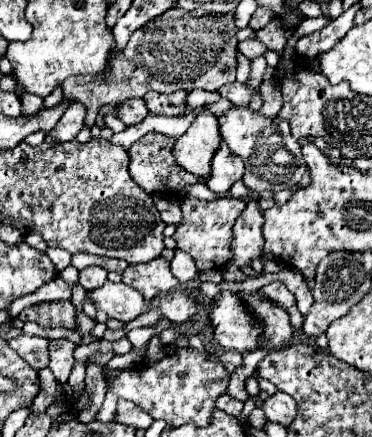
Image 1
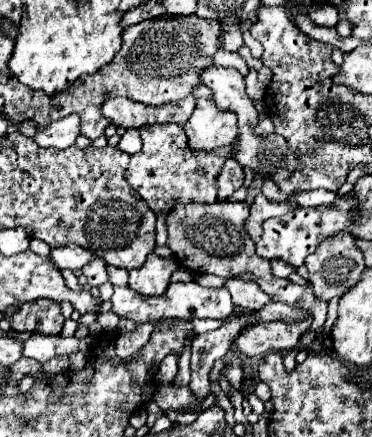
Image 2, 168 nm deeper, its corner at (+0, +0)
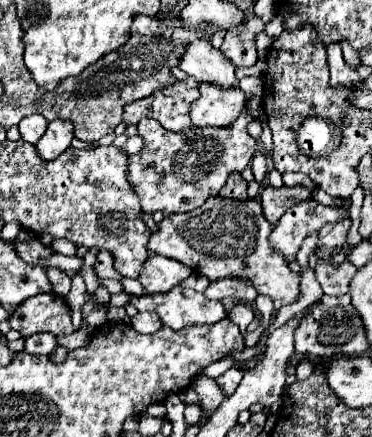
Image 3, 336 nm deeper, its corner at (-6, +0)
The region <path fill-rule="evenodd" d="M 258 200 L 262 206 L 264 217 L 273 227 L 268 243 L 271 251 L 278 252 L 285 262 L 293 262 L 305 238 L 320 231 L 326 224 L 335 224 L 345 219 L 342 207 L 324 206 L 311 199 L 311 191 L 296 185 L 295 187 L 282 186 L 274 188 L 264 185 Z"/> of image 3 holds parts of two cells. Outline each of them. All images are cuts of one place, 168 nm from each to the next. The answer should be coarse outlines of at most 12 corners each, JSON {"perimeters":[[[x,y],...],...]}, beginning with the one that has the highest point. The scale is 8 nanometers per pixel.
{"perimeters":[[[266,184],[258,197],[272,227],[294,204],[311,199],[301,185]],[[298,202],[273,226],[271,251],[293,262],[305,238],[342,207]]]}

